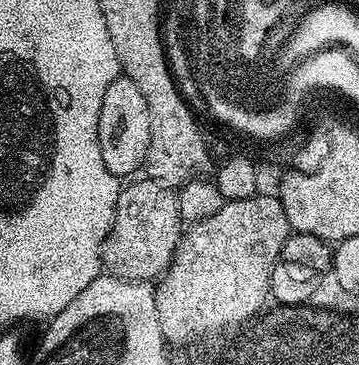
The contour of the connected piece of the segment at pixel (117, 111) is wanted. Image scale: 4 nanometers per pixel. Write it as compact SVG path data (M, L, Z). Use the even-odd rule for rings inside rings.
M121 76L114 79L110 88L106 88L106 96L102 96L102 112L98 116L98 140L102 148L102 161L106 163L111 174L124 180L132 176L127 174L143 167L150 148L151 123L152 113L146 96L142 96L142 88L138 88L132 78Z

